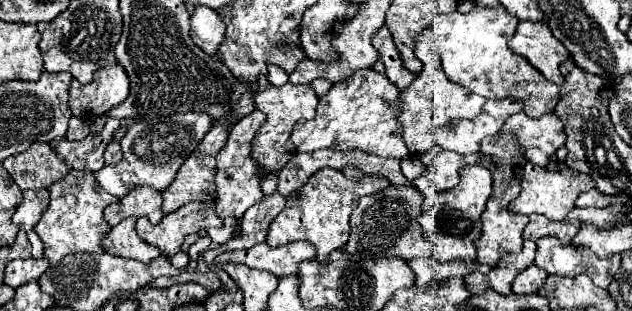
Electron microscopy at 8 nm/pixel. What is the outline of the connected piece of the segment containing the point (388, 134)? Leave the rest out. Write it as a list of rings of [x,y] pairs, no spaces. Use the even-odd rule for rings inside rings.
[[[359,69],[349,79],[333,83],[331,89],[319,97],[315,119],[295,123],[291,141],[301,153],[327,147],[337,151],[361,149],[381,157],[403,159],[409,155],[409,149],[401,139],[401,123],[397,119],[399,111],[401,91],[387,79],[387,75],[373,69]]]

